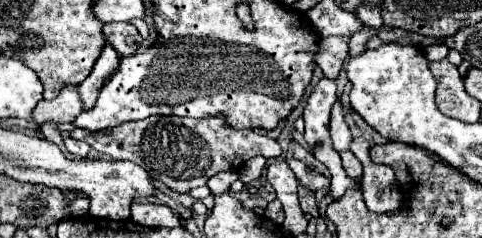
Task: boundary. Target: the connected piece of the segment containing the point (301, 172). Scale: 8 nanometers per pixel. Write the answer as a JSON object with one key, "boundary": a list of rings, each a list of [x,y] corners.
{"boundary":[[[289,159],[287,163],[289,163],[289,167],[291,167],[293,173],[295,173],[295,177],[299,179],[299,183],[301,183],[303,187],[307,187],[309,191],[317,191],[317,189],[329,191],[329,181],[327,181],[327,177],[323,177],[323,175],[319,175],[319,173],[316,172],[310,173],[307,165],[305,165],[303,161]]]}

